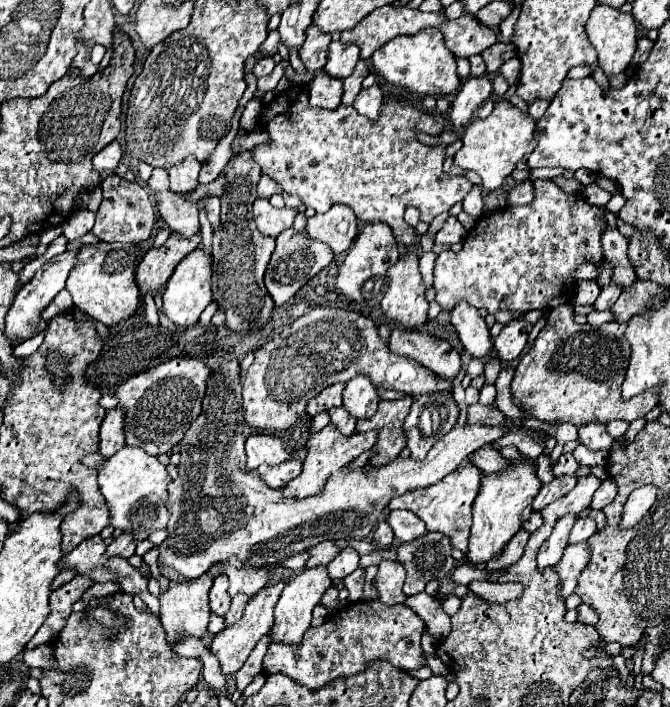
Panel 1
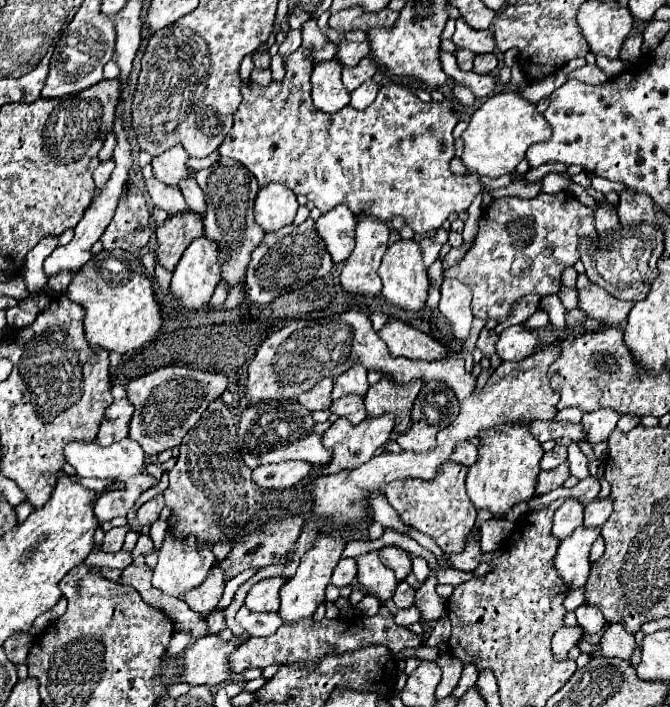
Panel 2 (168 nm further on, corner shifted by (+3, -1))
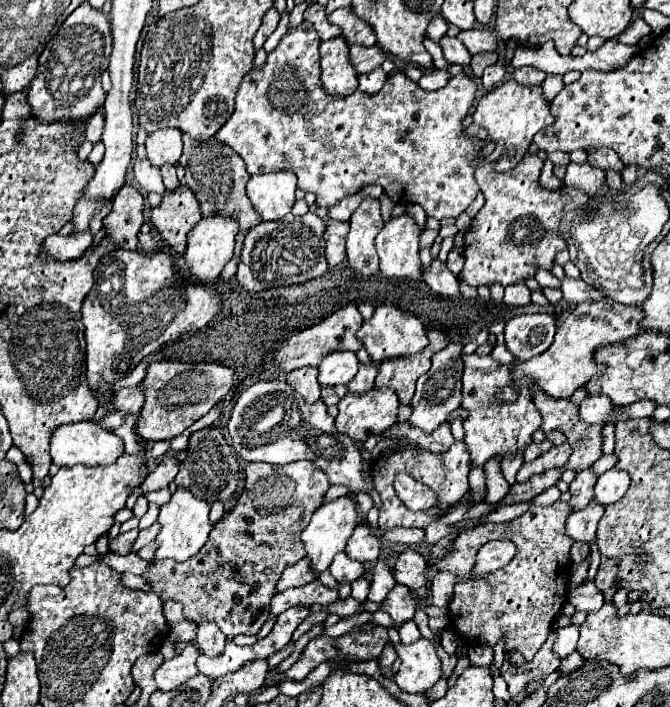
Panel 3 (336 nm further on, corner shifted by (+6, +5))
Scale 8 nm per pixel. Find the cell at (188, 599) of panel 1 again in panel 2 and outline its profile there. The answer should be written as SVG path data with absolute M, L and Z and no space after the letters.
M169 526L167 532L165 532L165 538L163 538L163 546L159 548L159 562L153 568L153 580L151 582L161 592L179 598L185 592L189 592L189 590L203 584L203 580L207 578L209 568L213 566L213 562L215 562L215 556L213 556L209 546L197 548L197 538L195 536L177 538L177 536L173 536L173 528Z

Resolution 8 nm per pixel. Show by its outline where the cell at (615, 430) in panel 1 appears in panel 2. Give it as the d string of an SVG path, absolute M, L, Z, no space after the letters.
M625 414L625 416L621 416L621 418L619 418L617 428L619 428L619 430L623 430L623 432L629 432L629 430L633 430L633 428L635 428L639 422L641 422L641 418L639 418L639 416Z

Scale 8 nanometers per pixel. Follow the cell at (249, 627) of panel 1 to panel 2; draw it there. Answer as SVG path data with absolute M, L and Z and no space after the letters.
M203 636L191 644L181 660L183 670L179 680L189 686L217 686L229 678L229 654L241 646L239 638L225 642L219 636Z

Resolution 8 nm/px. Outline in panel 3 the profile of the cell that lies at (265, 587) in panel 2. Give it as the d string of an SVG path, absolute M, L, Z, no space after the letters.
M302 558L300 562L296 562L294 566L288 566L282 572L282 576L280 576L278 584L276 584L276 592L282 592L282 590L294 588L294 586L304 586L308 582L312 582L312 578L310 578L310 566L308 566L306 558Z

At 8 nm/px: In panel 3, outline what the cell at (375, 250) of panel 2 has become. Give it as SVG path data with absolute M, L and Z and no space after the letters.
M364 200L350 218L350 232L346 238L348 266L362 276L378 272L378 254L374 238L382 230L384 220L380 216L378 200Z

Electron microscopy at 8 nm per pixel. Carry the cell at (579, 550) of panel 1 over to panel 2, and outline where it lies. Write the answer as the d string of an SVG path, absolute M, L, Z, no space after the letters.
M575 528L559 546L555 566L569 588L587 584L589 578L589 548L599 538L601 528Z

